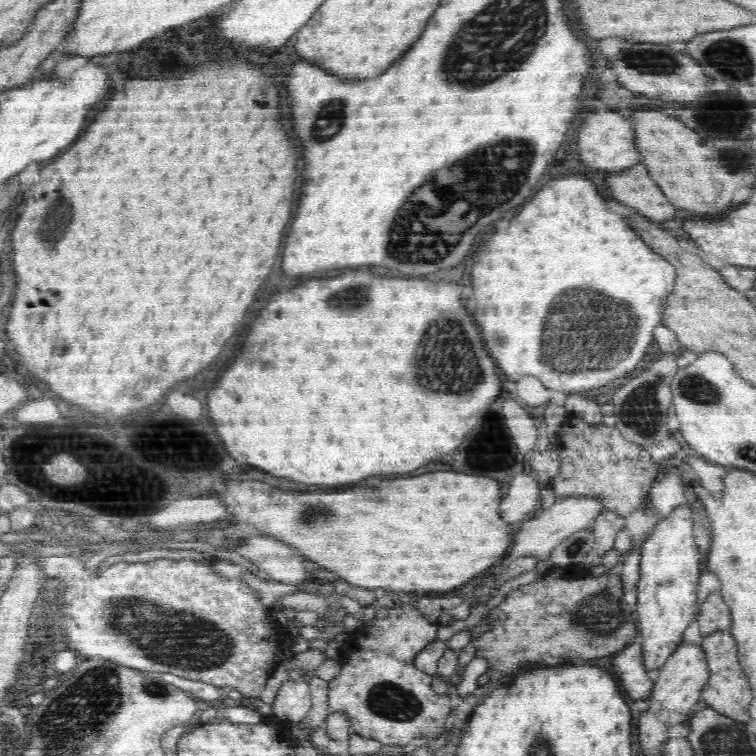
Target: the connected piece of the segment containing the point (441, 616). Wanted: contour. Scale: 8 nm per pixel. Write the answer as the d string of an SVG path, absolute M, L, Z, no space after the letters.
M419 595L419 599L413 604L412 610L417 610L428 619L436 628L448 626L454 622L454 610L464 604L464 597L454 596L450 598L429 598Z

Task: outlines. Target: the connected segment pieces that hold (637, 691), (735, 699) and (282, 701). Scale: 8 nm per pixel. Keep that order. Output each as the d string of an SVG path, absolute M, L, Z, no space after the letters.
M632 642L613 660L614 672L621 676L622 688L626 688L626 695L633 700L649 698L653 691L649 670L642 659L641 643Z
M718 629L716 632L703 637L701 647L705 649L706 660L709 661L710 678L702 690L701 700L718 713L733 717L734 720L746 725L751 719L749 707L753 692L748 677L738 662L736 642L733 633L728 629Z
M304 680L284 681L271 706L277 718L298 724L312 707L310 685Z

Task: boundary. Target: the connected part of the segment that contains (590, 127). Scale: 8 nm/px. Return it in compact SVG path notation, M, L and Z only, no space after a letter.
M596 112L586 116L577 134L575 140L578 142L577 150L580 152L582 162L596 170L615 173L642 164L641 151L636 145L634 120L630 118L616 112L606 112L606 114Z

